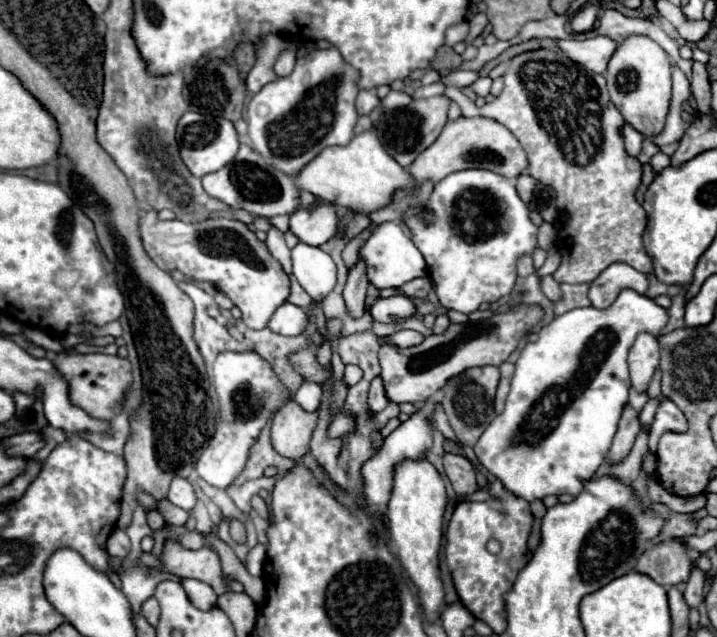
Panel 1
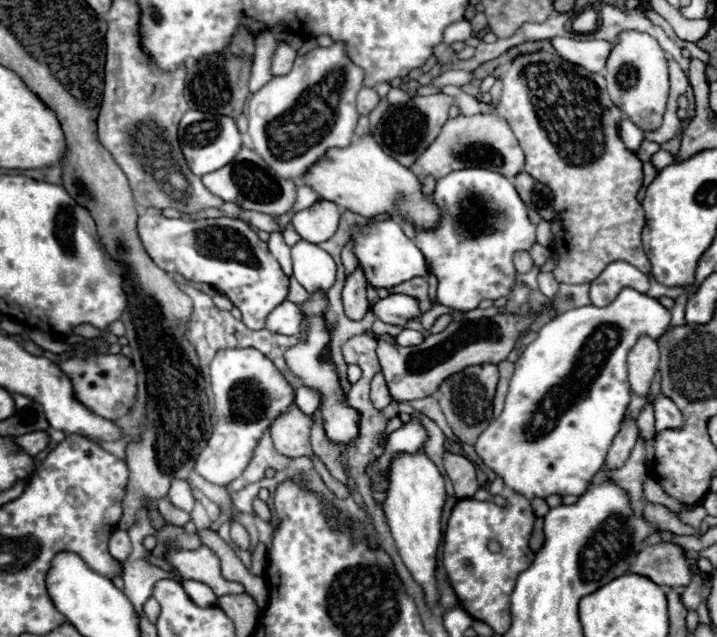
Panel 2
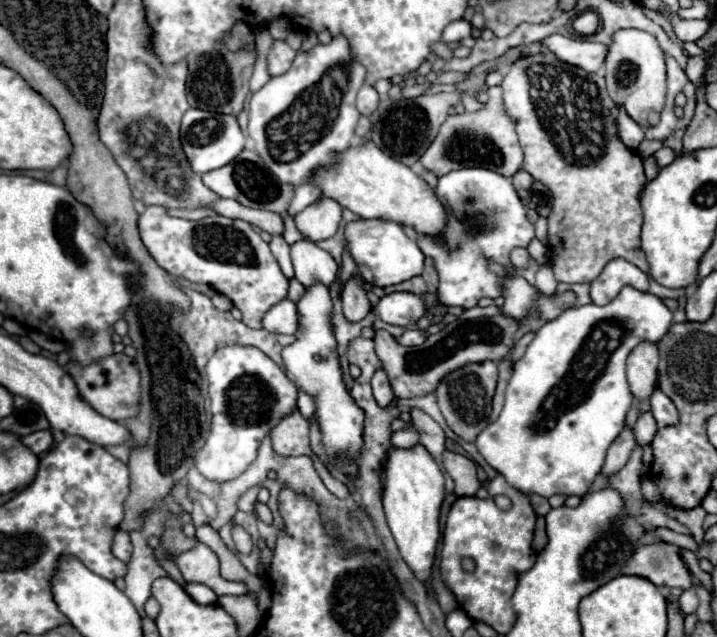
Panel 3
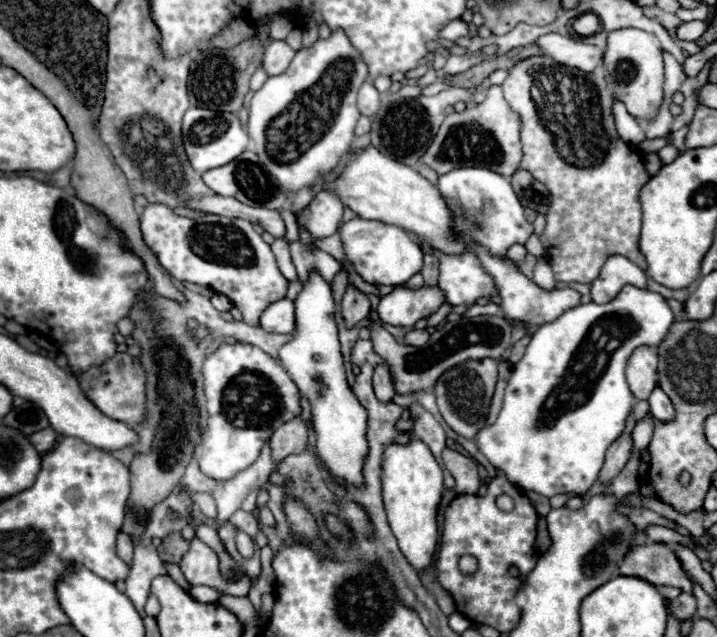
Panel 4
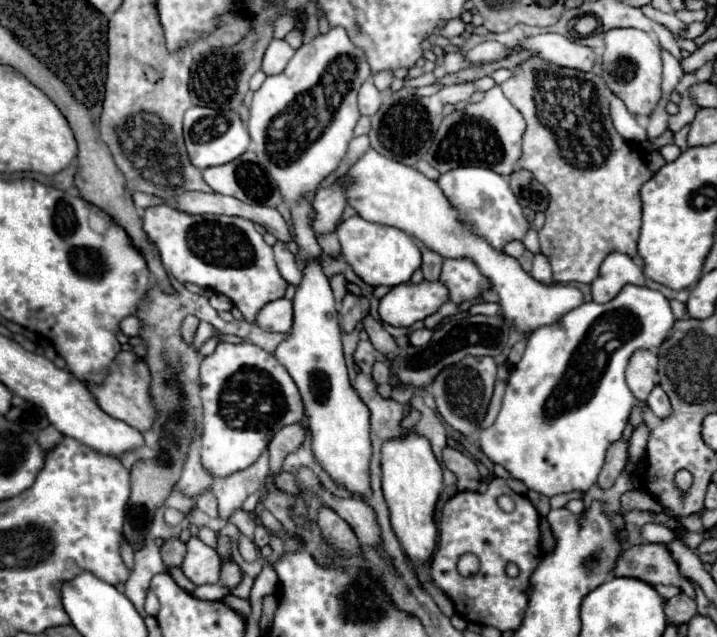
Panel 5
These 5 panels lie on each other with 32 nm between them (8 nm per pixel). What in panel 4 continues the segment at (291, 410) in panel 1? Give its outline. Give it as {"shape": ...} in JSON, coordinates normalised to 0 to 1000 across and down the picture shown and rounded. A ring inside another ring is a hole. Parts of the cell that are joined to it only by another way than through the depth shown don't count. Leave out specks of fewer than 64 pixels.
{"shape":[[[410,656],[393,666],[377,688],[379,725],[388,732],[399,716],[421,710],[427,703],[427,694],[430,694],[430,669],[421,662],[421,656]]]}

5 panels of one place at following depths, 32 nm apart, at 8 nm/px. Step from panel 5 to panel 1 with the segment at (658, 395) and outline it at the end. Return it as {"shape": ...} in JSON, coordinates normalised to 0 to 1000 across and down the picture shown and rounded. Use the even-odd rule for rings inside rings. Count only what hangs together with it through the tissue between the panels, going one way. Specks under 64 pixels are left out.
{"shape":[[[923,628],[915,641],[915,656],[907,675],[907,691],[904,691],[904,713],[915,710],[918,688],[926,678],[954,678],[960,672],[957,653],[948,647],[948,641],[937,628]]]}

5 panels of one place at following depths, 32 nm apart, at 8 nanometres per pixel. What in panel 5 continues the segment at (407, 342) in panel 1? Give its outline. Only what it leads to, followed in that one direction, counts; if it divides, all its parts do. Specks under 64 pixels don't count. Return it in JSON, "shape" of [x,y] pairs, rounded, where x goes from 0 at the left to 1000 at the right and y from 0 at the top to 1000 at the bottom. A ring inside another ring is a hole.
{"shape":[[[589,515],[589,518],[580,518],[575,527],[572,527],[572,540],[575,543],[591,543],[600,537],[605,518],[603,515]]]}

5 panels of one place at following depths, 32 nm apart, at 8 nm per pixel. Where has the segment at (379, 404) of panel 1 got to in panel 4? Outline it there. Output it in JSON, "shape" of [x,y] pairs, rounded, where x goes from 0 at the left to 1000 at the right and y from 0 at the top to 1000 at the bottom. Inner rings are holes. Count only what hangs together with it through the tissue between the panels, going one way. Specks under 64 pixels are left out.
{"shape":[[[527,571],[522,578],[522,615],[524,615],[527,628],[533,628],[533,631],[544,631],[550,622],[550,603],[547,603],[538,571]]]}

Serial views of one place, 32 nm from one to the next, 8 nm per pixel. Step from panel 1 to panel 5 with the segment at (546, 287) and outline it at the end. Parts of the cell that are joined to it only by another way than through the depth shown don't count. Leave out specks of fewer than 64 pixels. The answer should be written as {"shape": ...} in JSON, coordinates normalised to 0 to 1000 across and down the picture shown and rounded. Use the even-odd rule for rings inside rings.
{"shape":[[[750,396],[745,399],[745,411],[742,411],[742,427],[739,427],[748,440],[759,443],[759,446],[770,446],[770,424],[767,424],[767,414],[764,414],[764,405]]]}

